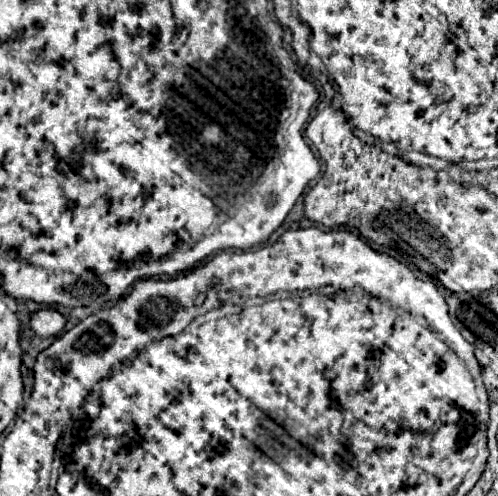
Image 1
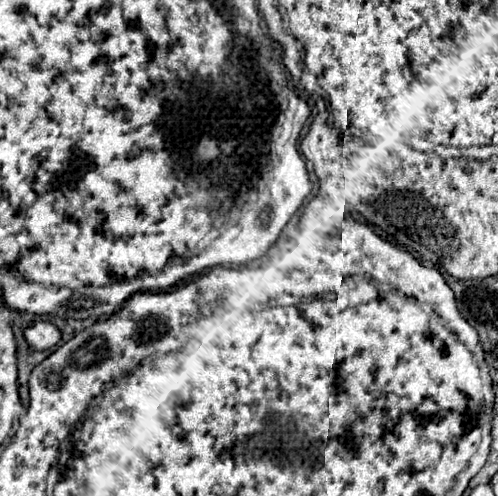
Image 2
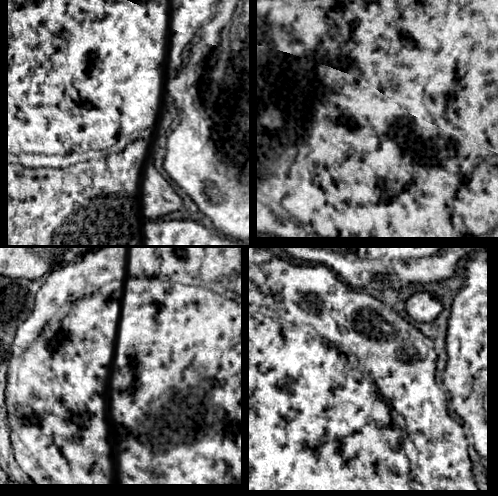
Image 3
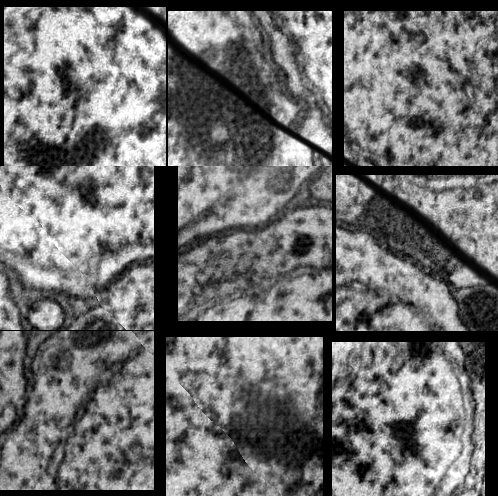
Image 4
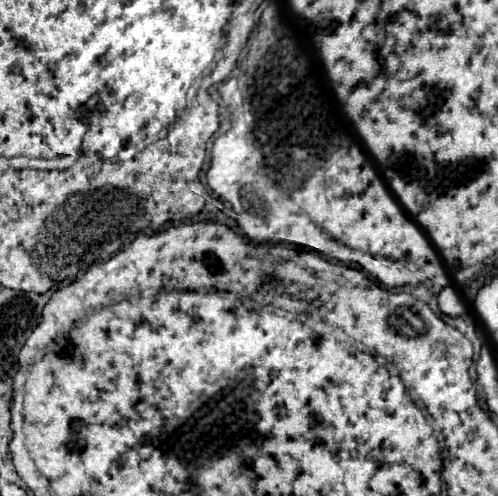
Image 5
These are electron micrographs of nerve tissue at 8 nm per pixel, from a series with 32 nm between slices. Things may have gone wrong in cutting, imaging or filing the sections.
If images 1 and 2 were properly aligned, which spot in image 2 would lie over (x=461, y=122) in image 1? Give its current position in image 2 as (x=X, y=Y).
(x=466, y=107)

